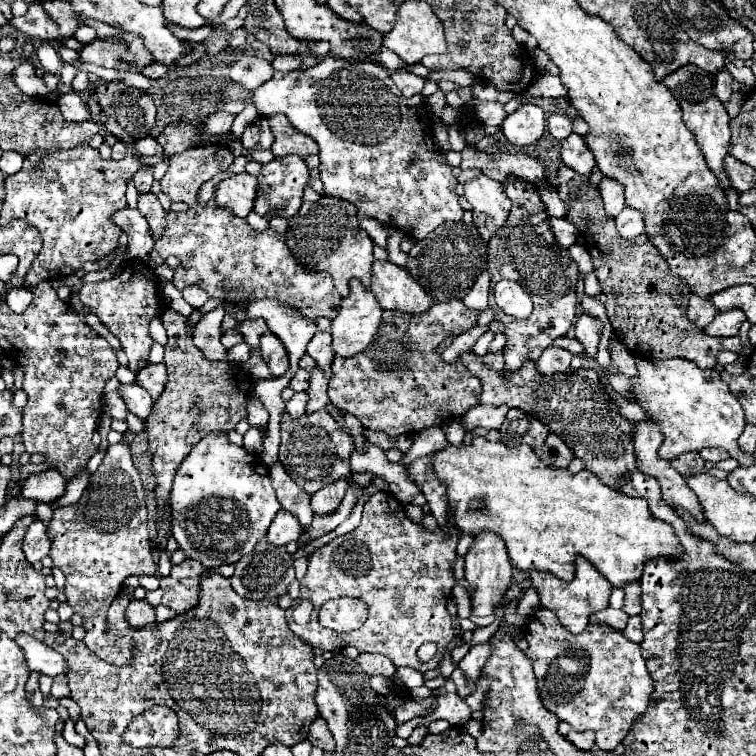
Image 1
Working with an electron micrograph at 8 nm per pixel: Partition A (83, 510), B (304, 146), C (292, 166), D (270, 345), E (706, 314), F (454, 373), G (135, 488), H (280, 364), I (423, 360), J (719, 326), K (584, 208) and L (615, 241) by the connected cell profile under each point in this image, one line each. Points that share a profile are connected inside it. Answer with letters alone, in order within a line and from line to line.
A G
B
C
D H
E
F I
J
K L

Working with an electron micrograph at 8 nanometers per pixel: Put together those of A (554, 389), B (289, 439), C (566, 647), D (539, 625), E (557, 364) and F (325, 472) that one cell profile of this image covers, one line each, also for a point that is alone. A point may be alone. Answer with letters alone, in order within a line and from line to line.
A
B F
C D
E

